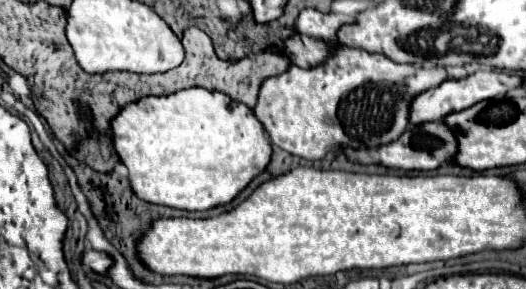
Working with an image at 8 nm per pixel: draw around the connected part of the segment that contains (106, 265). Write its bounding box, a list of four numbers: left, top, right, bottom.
[83,249,113,273]

